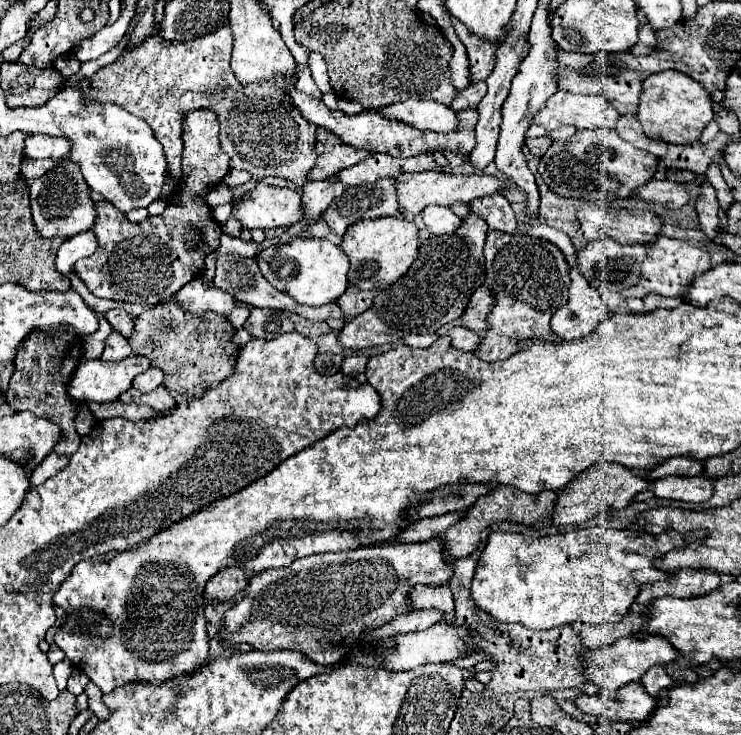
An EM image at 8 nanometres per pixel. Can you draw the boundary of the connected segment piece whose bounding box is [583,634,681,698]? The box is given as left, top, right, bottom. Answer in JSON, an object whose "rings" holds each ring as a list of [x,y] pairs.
{"rings":[[[635,634],[635,636],[627,636],[627,638],[617,640],[615,644],[607,646],[607,648],[589,650],[583,654],[583,658],[587,660],[589,684],[593,684],[599,694],[603,694],[607,698],[617,698],[617,692],[621,686],[625,686],[629,682],[639,682],[641,676],[651,666],[655,666],[655,664],[663,666],[663,664],[679,660],[681,656],[675,652],[675,648],[671,648],[669,640],[659,634]]]}

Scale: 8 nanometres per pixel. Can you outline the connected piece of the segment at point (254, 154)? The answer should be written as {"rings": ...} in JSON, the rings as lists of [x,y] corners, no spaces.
{"rings":[[[229,26],[191,42],[167,42],[153,34],[141,46],[123,52],[121,58],[91,78],[83,78],[81,86],[89,100],[115,102],[151,126],[165,150],[169,176],[173,180],[181,176],[181,118],[191,110],[211,108],[219,118],[219,140],[231,158],[231,168],[247,170],[253,178],[279,176],[303,188],[317,160],[313,150],[317,126],[309,124],[297,108],[291,106],[285,84],[279,84],[279,78],[273,80],[273,84],[259,82],[241,86],[229,66],[231,44],[233,36]]]}

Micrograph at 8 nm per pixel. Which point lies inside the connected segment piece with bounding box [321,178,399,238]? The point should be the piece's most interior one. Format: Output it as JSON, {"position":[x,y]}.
{"position":[376,200]}

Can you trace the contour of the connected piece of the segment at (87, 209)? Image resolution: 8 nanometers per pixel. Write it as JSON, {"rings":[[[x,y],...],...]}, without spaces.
{"rings":[[[69,158],[61,160],[51,172],[41,178],[29,180],[31,190],[31,212],[37,232],[45,238],[67,238],[91,230],[95,224],[95,202],[91,200],[91,188],[83,180],[81,166]]]}

